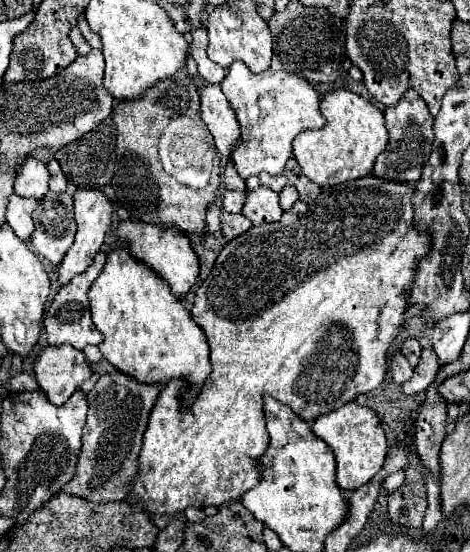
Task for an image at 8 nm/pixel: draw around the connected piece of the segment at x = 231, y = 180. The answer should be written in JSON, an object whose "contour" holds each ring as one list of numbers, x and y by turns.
{"contour":[[229,161,227,167,225,167,223,183,225,183,225,189,231,189,231,191,245,191,245,181,237,175,237,169,233,169,231,161]]}

